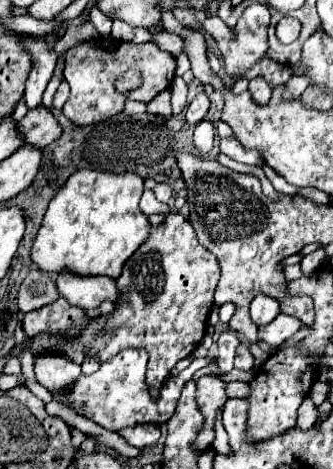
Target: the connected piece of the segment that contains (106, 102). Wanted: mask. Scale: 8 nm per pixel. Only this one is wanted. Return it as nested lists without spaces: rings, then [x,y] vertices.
[[[91,41],[91,43],[77,45],[75,49],[69,49],[69,53],[65,55],[63,77],[69,83],[71,93],[67,103],[61,109],[63,115],[71,119],[75,125],[93,125],[97,121],[105,121],[121,113],[127,95],[121,95],[115,91],[115,81],[127,69],[139,71],[145,79],[137,91],[129,93],[129,97],[135,101],[149,103],[155,95],[171,87],[175,77],[175,57],[171,53],[161,51],[155,43],[141,43],[141,45],[119,43],[113,49],[103,49],[99,47],[97,41]]]

